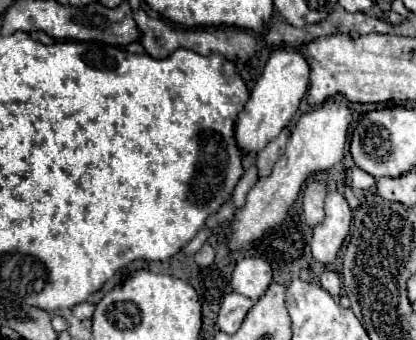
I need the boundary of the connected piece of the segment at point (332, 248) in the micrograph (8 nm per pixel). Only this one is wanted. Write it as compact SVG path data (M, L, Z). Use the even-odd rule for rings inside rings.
M330 192L326 198L326 216L312 230L312 256L316 262L328 266L336 260L346 236L350 234L352 210L340 192Z

